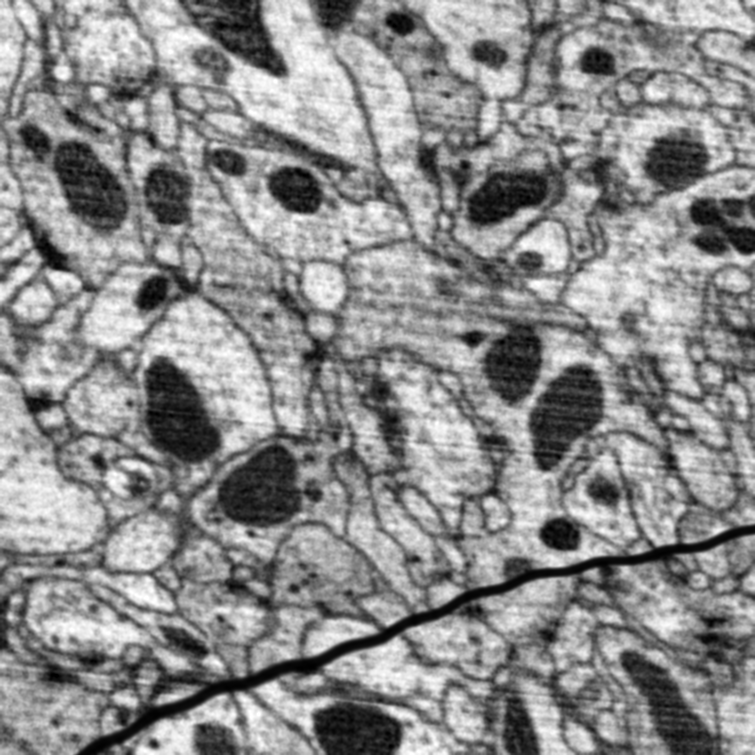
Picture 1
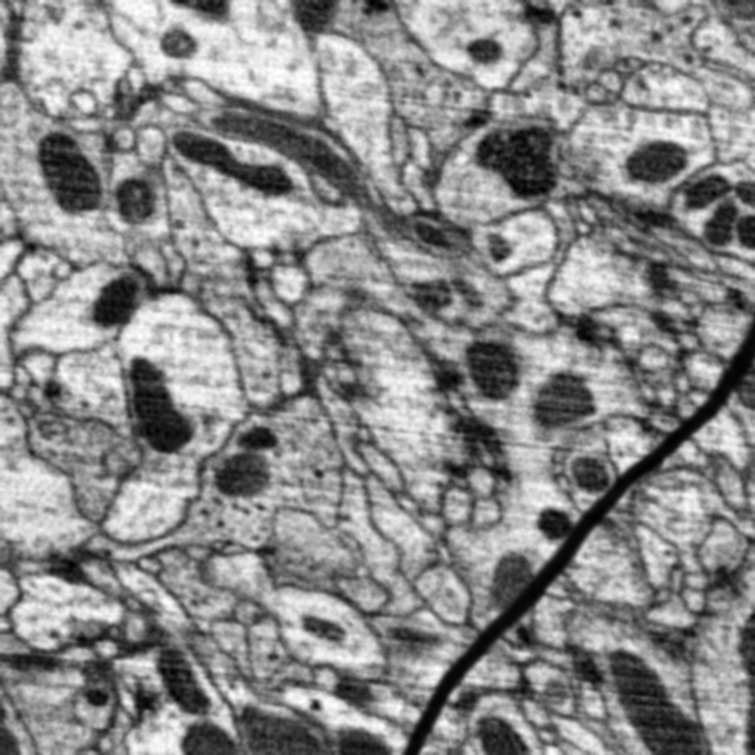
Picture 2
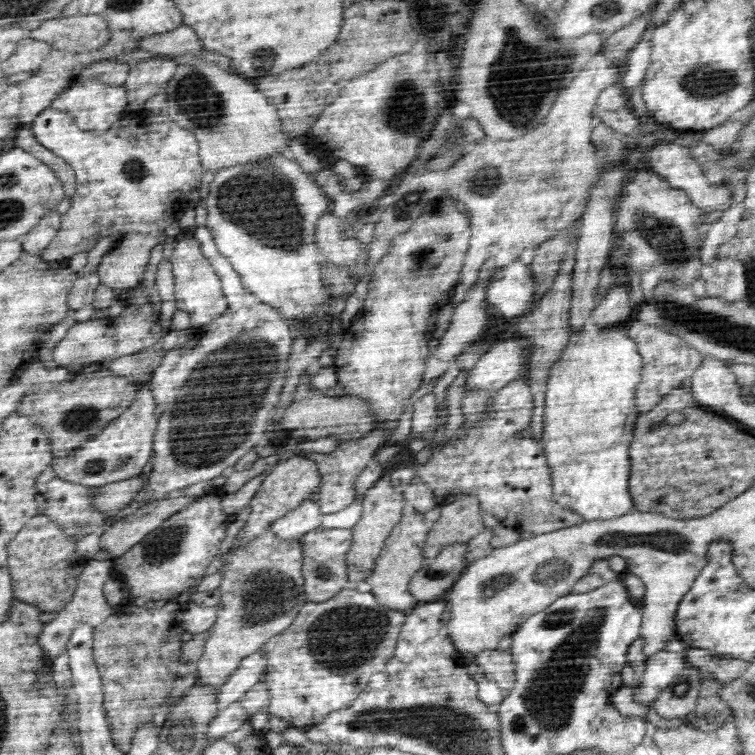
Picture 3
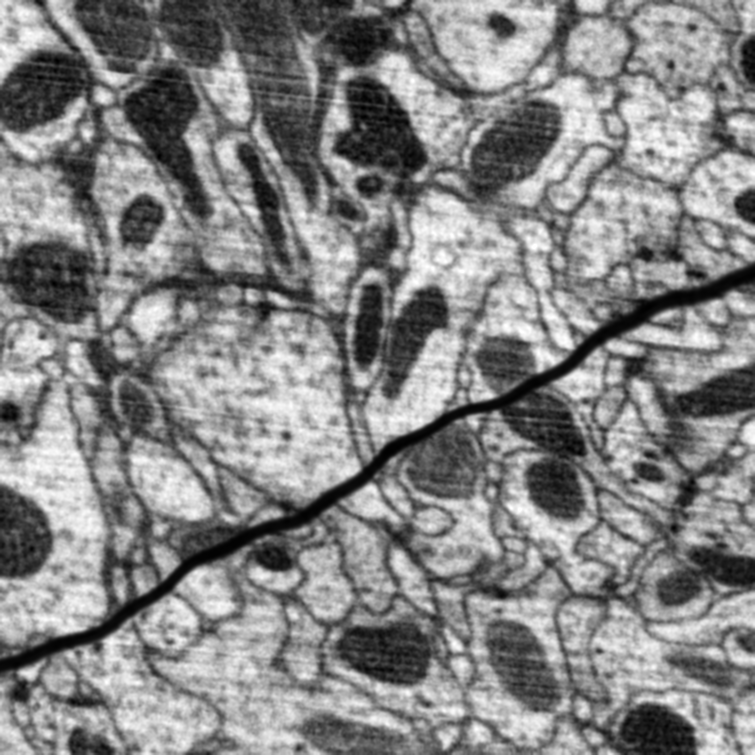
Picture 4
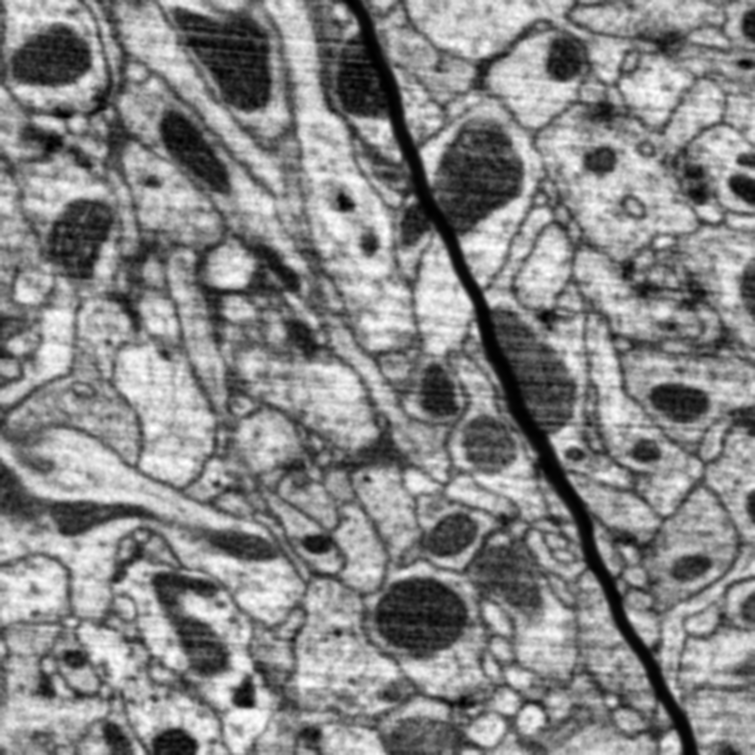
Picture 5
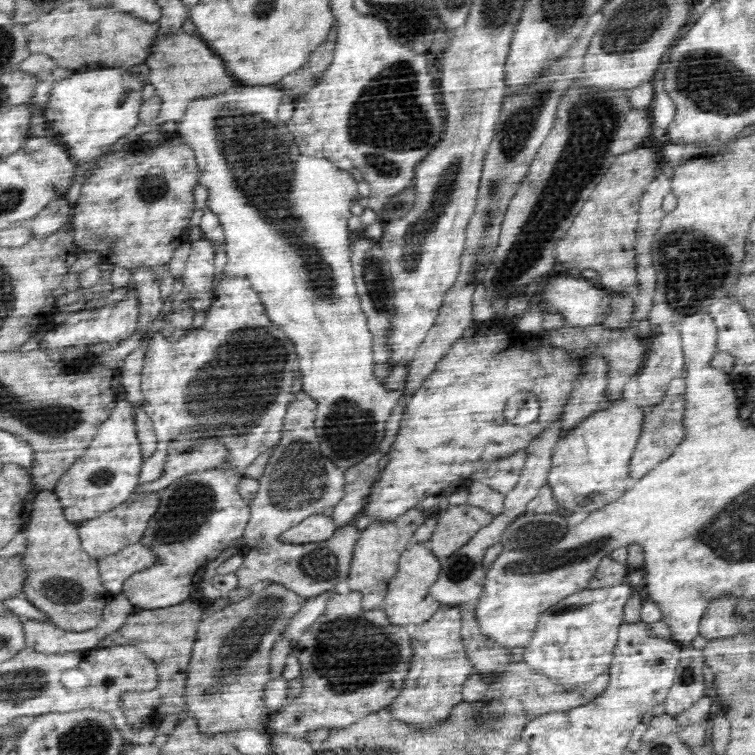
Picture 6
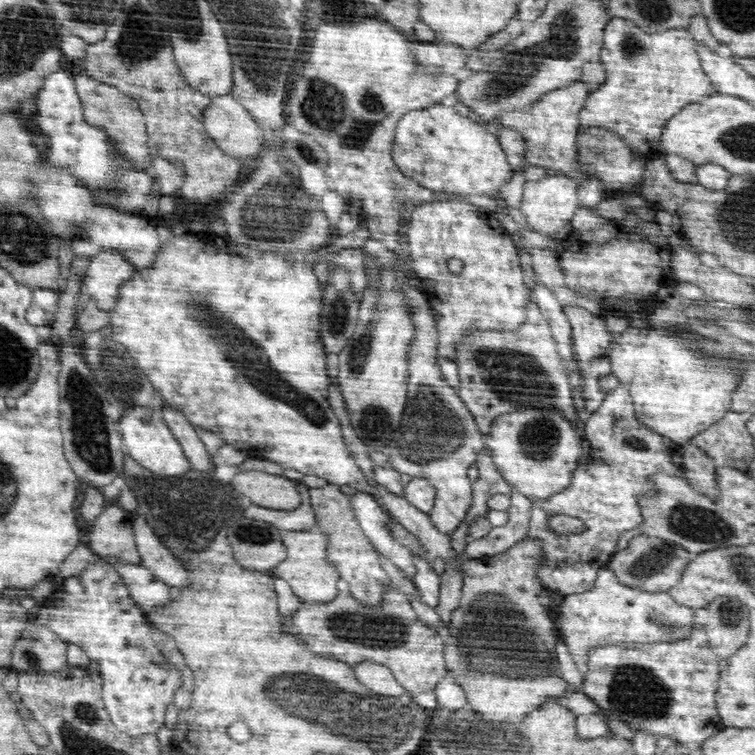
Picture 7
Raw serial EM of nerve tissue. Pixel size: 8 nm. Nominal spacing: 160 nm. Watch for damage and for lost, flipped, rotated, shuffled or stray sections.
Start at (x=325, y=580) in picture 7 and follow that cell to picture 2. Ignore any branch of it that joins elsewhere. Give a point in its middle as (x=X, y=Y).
(x=381, y=556)

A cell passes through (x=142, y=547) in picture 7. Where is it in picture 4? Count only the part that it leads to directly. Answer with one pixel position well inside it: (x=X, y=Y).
(x=208, y=583)

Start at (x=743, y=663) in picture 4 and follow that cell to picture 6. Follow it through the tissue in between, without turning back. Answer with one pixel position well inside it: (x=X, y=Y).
(x=4, y=639)

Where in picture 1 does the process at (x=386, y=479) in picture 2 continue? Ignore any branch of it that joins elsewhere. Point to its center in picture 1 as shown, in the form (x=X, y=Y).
(x=417, y=505)

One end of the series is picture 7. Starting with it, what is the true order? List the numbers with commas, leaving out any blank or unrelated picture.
7, 4, 6, 5, 3, 2, 1

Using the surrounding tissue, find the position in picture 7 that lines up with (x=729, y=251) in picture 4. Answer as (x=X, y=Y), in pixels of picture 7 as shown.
(x=701, y=188)

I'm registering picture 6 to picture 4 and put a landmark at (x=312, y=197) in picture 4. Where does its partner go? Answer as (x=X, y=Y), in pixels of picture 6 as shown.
(x=446, y=189)

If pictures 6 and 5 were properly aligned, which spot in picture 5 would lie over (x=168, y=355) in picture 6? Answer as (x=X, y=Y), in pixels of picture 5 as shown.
(x=575, y=336)

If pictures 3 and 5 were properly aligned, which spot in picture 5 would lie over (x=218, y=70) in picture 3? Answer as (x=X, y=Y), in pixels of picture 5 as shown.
(x=523, y=51)

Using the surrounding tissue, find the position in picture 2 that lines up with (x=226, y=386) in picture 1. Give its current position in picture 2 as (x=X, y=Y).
(x=210, y=374)

